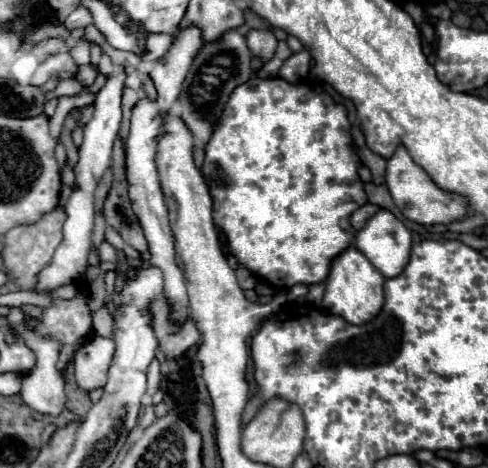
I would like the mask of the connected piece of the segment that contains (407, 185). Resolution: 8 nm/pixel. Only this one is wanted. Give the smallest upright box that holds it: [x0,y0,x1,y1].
[386,145,470,225]

